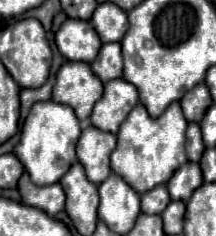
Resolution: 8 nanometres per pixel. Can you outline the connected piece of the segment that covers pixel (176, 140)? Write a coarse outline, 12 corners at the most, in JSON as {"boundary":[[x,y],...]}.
{"boundary":[[180,103],[152,119],[136,105],[110,167],[136,193],[186,159]]}

